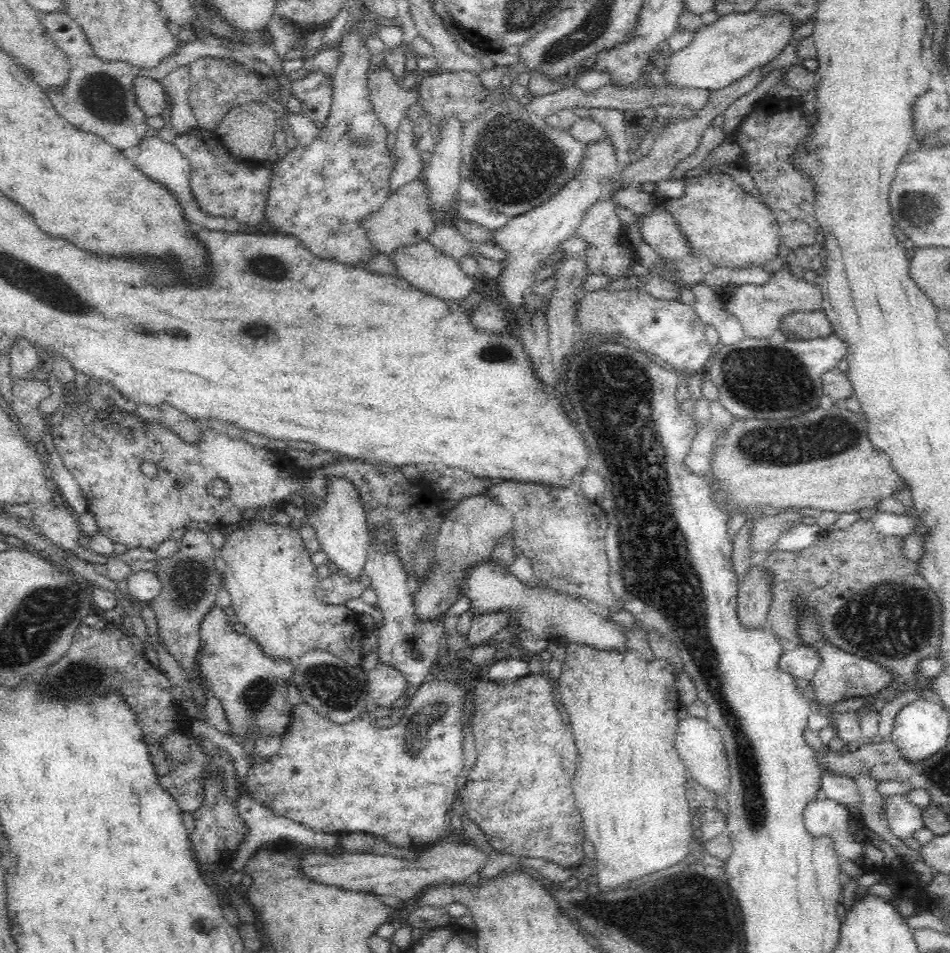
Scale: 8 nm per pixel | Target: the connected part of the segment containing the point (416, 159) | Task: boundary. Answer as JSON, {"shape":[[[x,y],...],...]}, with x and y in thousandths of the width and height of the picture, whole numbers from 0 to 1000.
{"shape":[[[429,120],[419,133],[414,164],[413,183],[409,187],[412,201],[417,201],[422,195],[439,189],[445,170],[442,168],[443,158],[434,152],[435,126]]]}

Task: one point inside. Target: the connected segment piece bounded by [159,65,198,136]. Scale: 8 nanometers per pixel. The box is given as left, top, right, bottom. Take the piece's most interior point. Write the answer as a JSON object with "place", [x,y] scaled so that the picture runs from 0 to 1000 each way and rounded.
{"place":[185,88]}

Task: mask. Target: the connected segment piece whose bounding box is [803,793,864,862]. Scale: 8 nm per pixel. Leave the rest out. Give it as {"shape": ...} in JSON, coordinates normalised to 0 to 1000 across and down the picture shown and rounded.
{"shape":[[[859,833],[845,850],[845,864],[848,872],[857,878],[874,878],[878,894],[883,903],[895,902],[901,905],[908,900],[909,884],[897,875],[895,861],[897,855],[894,848],[881,839],[874,839]]]}

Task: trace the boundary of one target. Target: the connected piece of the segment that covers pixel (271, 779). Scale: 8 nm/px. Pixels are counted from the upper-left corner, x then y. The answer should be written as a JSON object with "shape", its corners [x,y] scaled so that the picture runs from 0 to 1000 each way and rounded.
{"shape":[[[451,712],[446,715],[431,732],[429,737],[421,748],[421,758],[412,764],[398,764],[389,761],[388,754],[375,752],[364,760],[354,760],[347,754],[335,749],[324,738],[318,737],[307,741],[306,757],[303,761],[302,768],[297,770],[295,787],[284,794],[280,800],[271,800],[269,803],[262,807],[258,816],[258,827],[264,833],[267,839],[280,845],[288,854],[303,857],[319,865],[322,869],[333,873],[343,874],[387,874],[399,878],[404,878],[406,882],[415,888],[432,889],[434,891],[452,889],[457,882],[469,876],[467,869],[467,854],[475,848],[478,837],[480,837],[482,812],[487,805],[486,799],[486,760],[484,751],[488,749],[486,744],[492,746],[494,727],[497,714],[478,715],[475,718],[472,715],[461,715],[461,712]]]}

